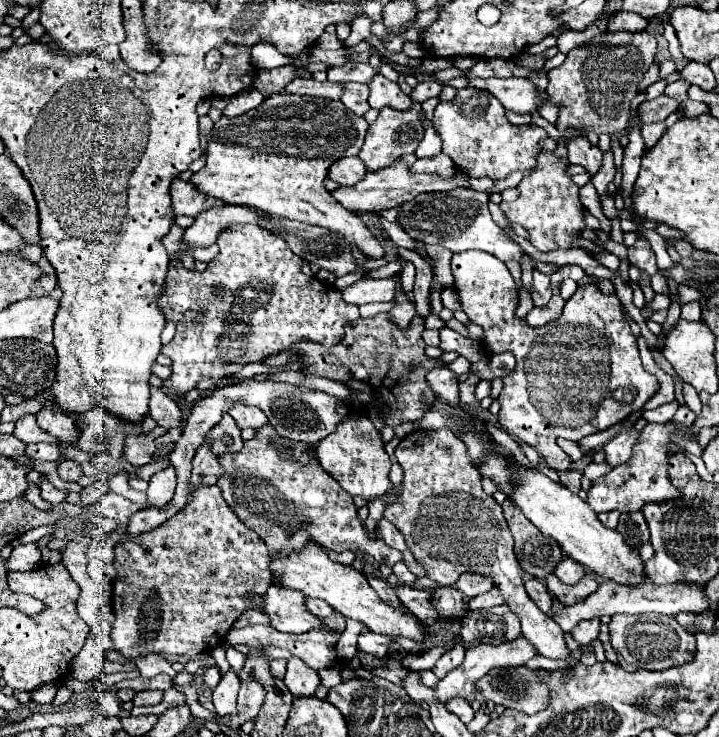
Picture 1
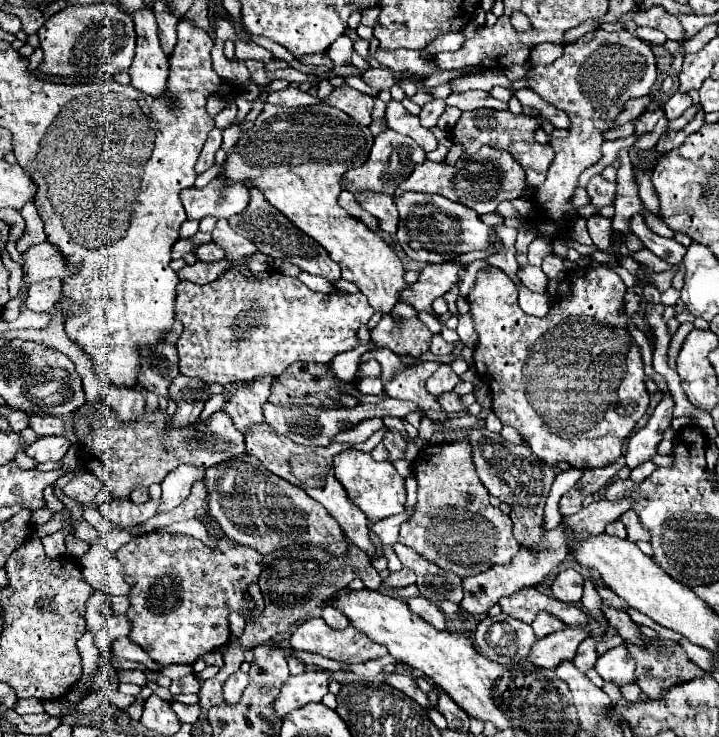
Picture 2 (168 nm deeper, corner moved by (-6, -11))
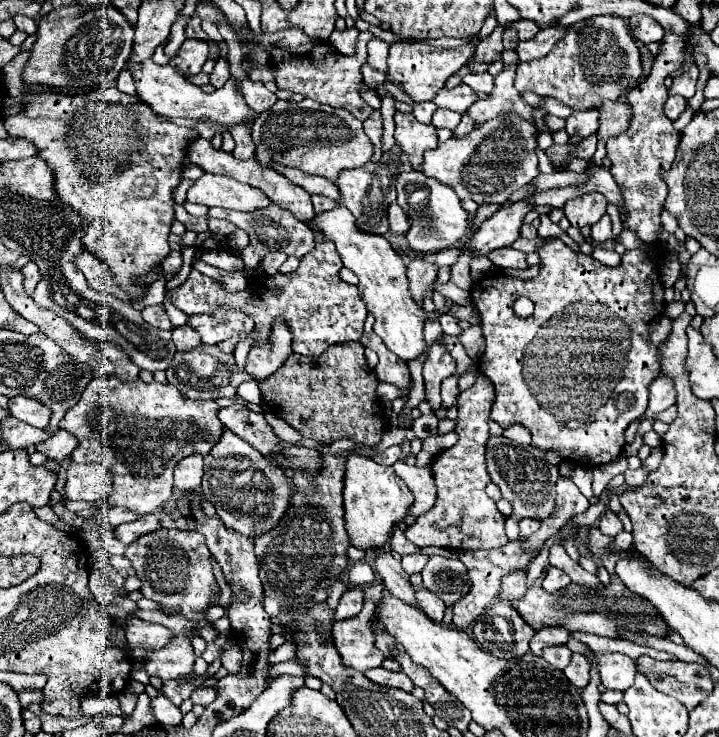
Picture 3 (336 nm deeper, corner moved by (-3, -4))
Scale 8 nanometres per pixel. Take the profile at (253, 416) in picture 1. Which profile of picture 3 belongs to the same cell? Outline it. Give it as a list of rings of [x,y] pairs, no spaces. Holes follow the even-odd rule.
[[[277,320],[277,324],[273,324],[273,332],[269,334],[269,344],[265,344],[265,348],[253,348],[249,352],[247,372],[257,376],[259,380],[271,376],[291,354],[291,348],[289,348],[291,342],[293,342],[293,336],[289,328],[285,328],[285,324]]]

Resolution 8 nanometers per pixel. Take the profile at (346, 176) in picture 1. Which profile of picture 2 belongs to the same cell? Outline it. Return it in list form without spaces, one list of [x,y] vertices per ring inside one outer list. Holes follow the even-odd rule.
[[[360,195],[356,197],[356,203],[368,211],[370,215],[380,219],[380,229],[386,233],[394,233],[398,227],[398,215],[396,215],[396,205],[392,201],[390,195],[364,195],[364,199],[360,199]]]

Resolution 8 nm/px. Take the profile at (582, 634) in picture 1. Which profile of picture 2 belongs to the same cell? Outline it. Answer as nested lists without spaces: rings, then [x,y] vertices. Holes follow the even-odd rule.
[[[588,637],[580,643],[578,651],[576,651],[576,657],[574,657],[574,665],[580,669],[580,671],[588,671],[590,667],[594,667],[598,659],[598,653],[596,653],[596,639]]]

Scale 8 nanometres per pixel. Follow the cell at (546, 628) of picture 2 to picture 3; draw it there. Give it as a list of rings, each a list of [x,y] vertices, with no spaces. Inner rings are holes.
[[[543,628],[533,636],[529,646],[531,646],[533,654],[541,656],[543,648],[557,646],[557,644],[567,644],[567,640],[569,640],[569,630],[565,630],[565,628]]]

